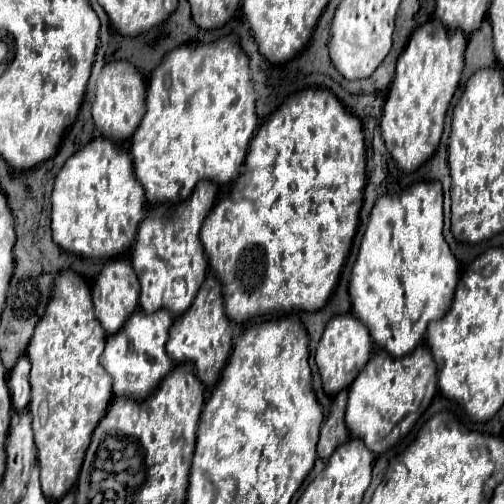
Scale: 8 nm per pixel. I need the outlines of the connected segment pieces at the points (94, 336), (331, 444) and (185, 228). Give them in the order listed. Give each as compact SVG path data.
M61 271L53 287L53 301L49 301L49 309L37 323L27 347L27 357L33 365L29 413L33 417L41 485L45 497L51 501L59 501L77 483L91 433L113 397L111 375L99 361L105 349L105 337L101 323L95 319L91 291L85 279L75 271Z
M347 391L339 393L333 399L331 405L331 413L325 419L323 427L321 427L321 437L319 437L319 445L317 445L317 457L327 461L331 457L331 453L343 445L345 441L349 441L349 431L345 427L345 407L347 407Z
M201 181L185 205L159 205L151 209L149 217L141 223L131 255L133 269L141 283L141 311L155 313L157 309L169 309L173 315L181 315L193 303L193 297L207 275L207 257L201 249L199 229L215 203L215 195L217 187L209 185L209 181Z

